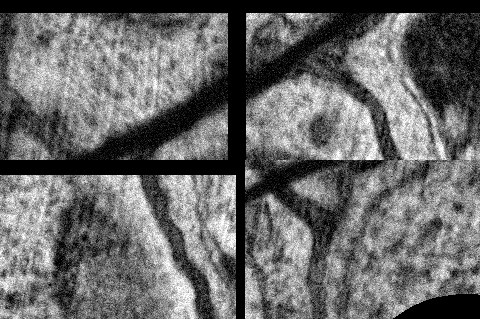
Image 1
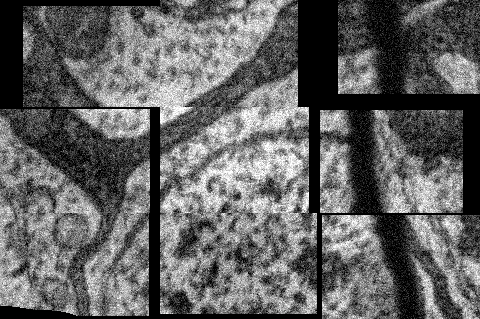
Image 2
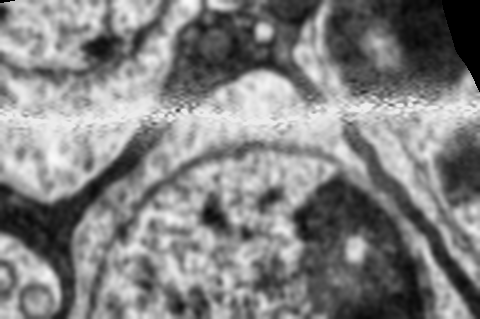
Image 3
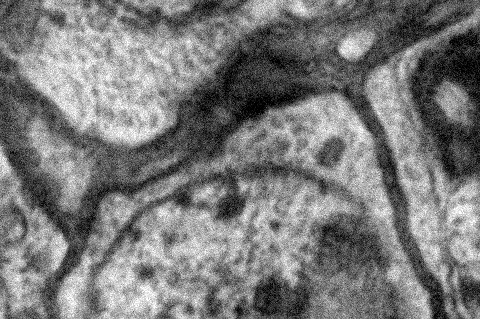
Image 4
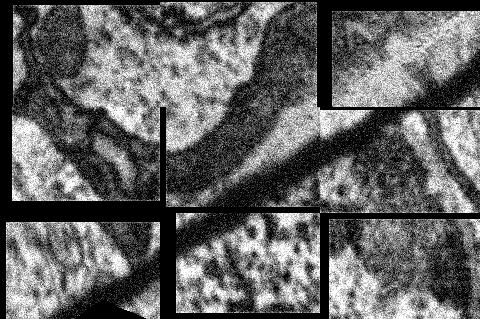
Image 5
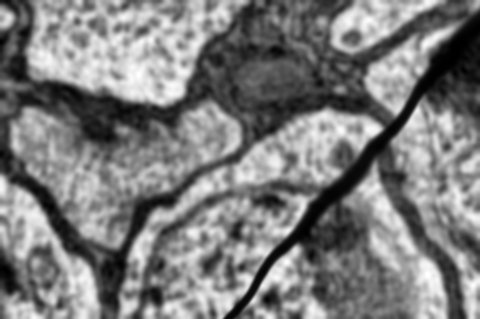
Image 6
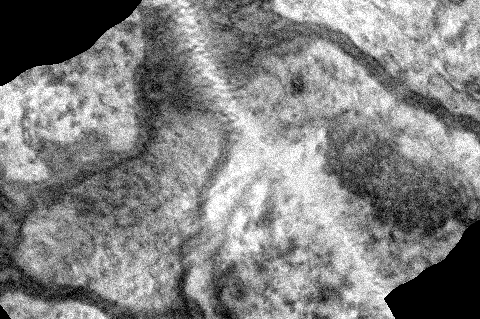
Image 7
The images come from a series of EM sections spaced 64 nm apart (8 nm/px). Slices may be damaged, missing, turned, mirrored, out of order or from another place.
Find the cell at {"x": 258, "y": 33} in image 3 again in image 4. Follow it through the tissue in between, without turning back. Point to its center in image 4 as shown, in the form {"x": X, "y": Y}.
{"x": 354, "y": 48}

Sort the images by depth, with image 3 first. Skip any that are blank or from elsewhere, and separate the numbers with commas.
3, 2, 5, 4, 1, 6, 7

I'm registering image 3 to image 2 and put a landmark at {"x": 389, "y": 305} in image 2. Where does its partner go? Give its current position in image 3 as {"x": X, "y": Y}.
{"x": 341, "y": 302}

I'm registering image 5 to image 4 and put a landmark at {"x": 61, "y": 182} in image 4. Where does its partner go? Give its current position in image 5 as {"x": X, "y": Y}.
{"x": 115, "y": 172}

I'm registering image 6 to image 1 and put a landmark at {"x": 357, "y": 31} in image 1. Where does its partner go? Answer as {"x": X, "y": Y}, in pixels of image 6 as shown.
{"x": 379, "y": 53}

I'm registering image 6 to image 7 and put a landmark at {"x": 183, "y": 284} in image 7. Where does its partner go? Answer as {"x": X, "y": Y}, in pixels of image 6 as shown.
{"x": 133, "y": 240}

